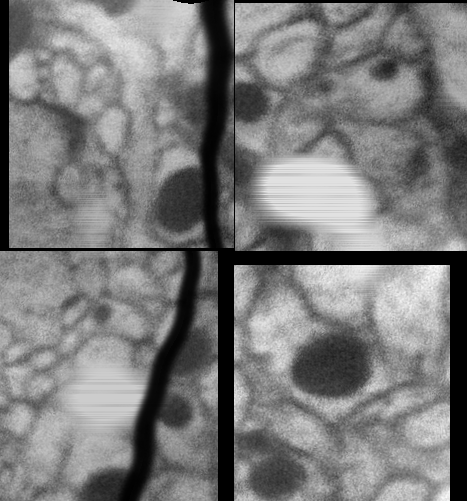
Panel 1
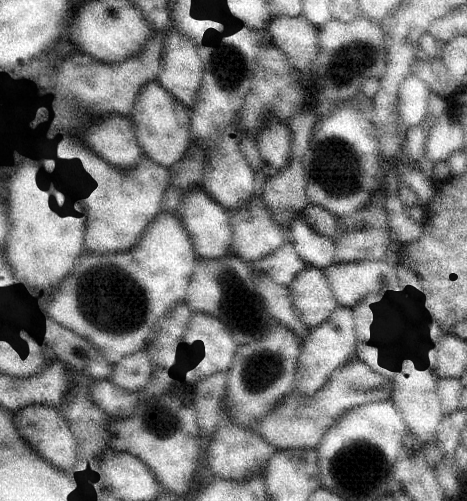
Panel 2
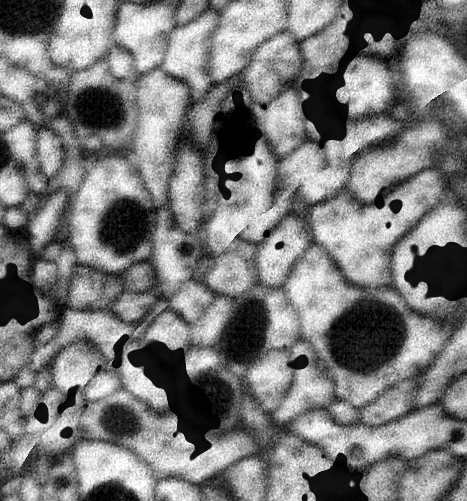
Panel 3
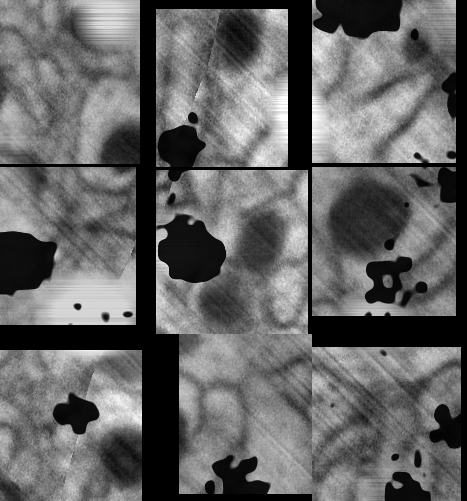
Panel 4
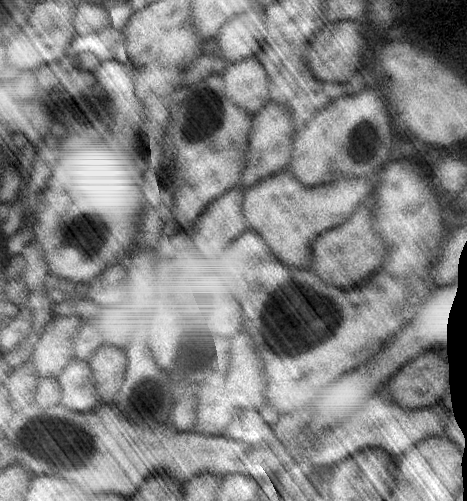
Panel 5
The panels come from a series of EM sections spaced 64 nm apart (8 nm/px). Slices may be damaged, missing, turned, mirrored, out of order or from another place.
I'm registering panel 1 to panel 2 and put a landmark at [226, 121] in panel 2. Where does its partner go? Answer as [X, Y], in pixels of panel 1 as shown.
[251, 163]

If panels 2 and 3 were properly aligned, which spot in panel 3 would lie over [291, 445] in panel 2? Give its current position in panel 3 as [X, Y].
[180, 481]

